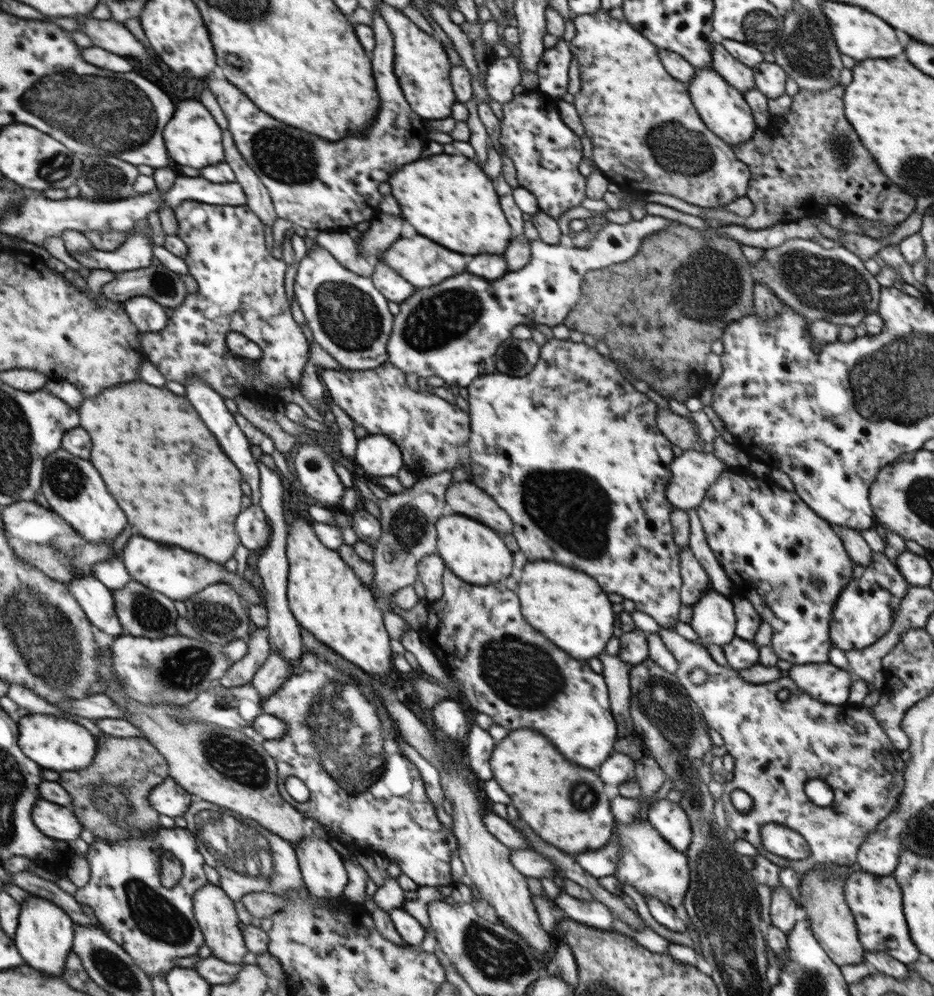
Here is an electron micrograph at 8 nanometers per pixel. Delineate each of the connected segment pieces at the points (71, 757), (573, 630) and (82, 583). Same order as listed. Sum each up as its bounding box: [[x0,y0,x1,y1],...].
[[17,713,96,772],[515,562,615,661],[66,575,123,636]]

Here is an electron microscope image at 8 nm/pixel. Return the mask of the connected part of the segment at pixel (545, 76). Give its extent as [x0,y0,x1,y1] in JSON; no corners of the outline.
[536,38,571,100]

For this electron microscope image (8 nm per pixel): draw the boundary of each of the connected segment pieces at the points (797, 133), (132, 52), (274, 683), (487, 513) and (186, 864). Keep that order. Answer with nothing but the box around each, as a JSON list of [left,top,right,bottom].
[[730,84,916,230],[82,20,150,62],[251,652,292,696],[445,481,512,532],[73,827,207,979]]

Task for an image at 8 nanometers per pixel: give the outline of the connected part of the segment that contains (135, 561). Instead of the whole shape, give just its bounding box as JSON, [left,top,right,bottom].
[120,536,265,605]

